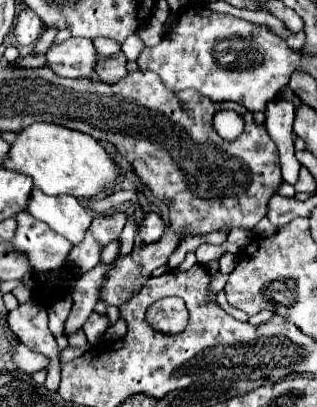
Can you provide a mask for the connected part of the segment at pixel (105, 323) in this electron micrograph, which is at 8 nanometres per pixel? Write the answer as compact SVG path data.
M92 312L92 316L86 320L86 324L82 326L82 330L86 332L88 336L88 342L94 346L96 342L100 342L100 336L108 330L110 326L110 318L106 314L98 314L98 312Z

